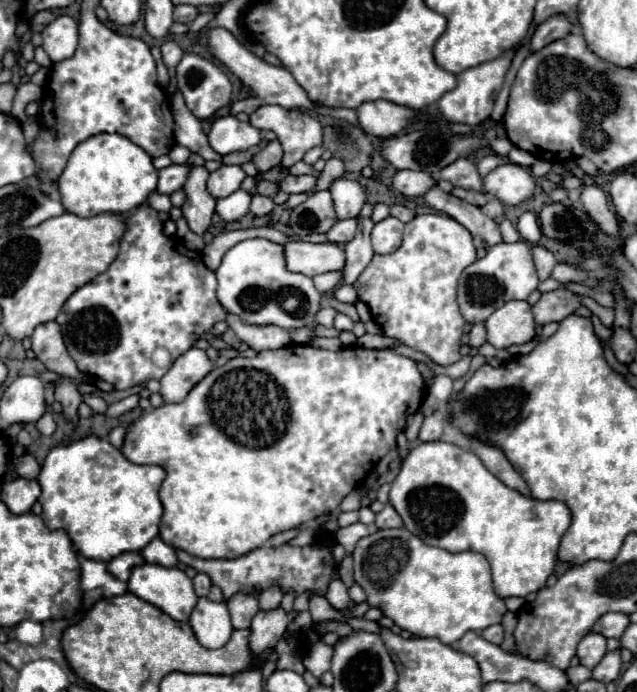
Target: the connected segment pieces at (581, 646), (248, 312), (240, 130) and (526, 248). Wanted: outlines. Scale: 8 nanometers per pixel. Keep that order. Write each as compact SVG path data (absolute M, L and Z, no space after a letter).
M588 633L588 637L584 637L580 643L578 643L578 659L584 667L588 669L594 669L600 659L604 657L606 653L606 639L604 635L600 633Z
M248 239L226 251L216 269L218 301L228 311L238 315L246 325L276 325L284 331L308 327L314 323L322 307L322 295L312 279L302 273L290 273L284 265L284 255L274 251L274 243L266 239Z
M232 115L218 117L208 133L210 147L220 155L256 149L260 141L262 141L262 135L258 129L254 129L250 123L238 121Z
M498 243L486 251L482 259L476 259L468 265L458 279L458 307L466 323L476 325L482 323L488 315L492 315L498 307L502 307L510 299L526 299L532 291L536 291L540 279L534 269L534 261L530 255L530 243Z

